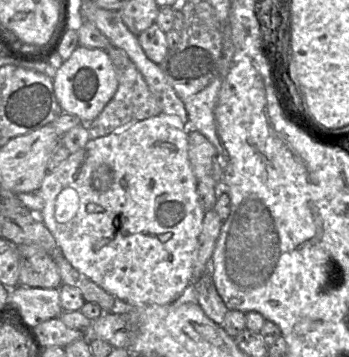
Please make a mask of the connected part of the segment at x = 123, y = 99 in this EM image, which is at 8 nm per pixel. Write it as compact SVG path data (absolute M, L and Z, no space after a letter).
M110 46L105 51L113 64L118 80L118 87L114 96L100 114L92 122L86 123L90 139L106 136L129 122L141 121L162 113L158 100L150 92L142 74L127 54L115 46Z

